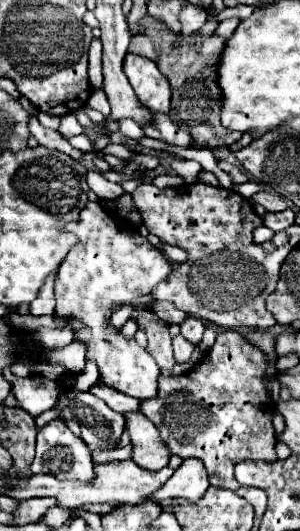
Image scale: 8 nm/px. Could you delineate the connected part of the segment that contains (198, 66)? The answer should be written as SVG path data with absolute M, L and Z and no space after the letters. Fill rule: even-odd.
M158 23L156 27L144 27L144 33L134 35L130 41L130 53L152 59L168 77L172 87L170 119L192 135L194 147L228 147L242 137L240 131L224 131L220 123L220 85L216 83L216 63L220 63L220 51L224 51L224 43L226 39L218 35L182 37L174 31L168 31L164 23ZM176 43L180 43L180 47L176 47Z

